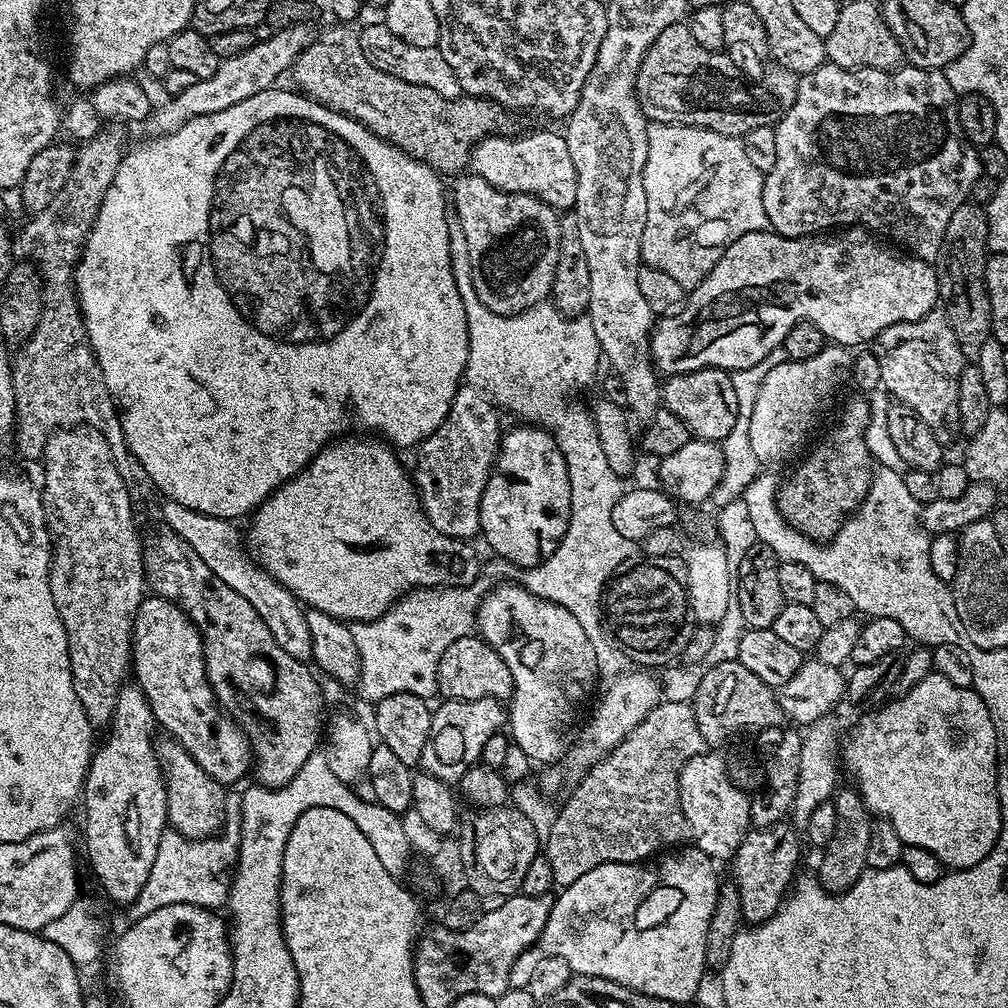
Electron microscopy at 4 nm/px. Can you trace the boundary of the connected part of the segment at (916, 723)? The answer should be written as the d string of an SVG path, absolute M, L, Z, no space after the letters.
M934 670L908 692L897 695L896 698L897 700L889 699L887 701L889 704L885 708L878 709L873 716L858 721L849 732L847 729L838 748L839 763L842 765L843 771L845 768L852 775L851 783L863 798L871 815L890 822L890 826L894 826L894 830L898 830L898 838L902 838L905 846L922 846L922 850L930 850L930 854L938 857L948 870L972 868L978 862L982 862L982 858L986 858L986 854L990 854L990 850L994 850L1000 833L1000 803L996 785L996 765L998 763L996 723L990 718L990 710L986 710L986 702L982 702L982 698L977 694L975 688L954 686L954 682L942 678L942 674L938 674Z

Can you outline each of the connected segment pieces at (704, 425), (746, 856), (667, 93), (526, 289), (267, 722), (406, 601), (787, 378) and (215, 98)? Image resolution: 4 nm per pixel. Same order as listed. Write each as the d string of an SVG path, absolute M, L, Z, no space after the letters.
M703 368L686 374L669 376L662 384L662 404L670 409L682 422L686 422L689 433L697 440L723 442L734 429L738 418L738 399L729 373L721 368Z
M788 822L769 828L752 828L746 838L742 838L742 846L738 846L730 867L738 898L742 898L742 920L745 925L766 922L784 903L793 887L792 879L796 876L796 867L800 864L800 840L802 844L801 833Z
M681 22L666 26L658 38L646 50L642 58L642 66L636 79L636 97L640 100L640 108L649 121L658 124L681 124L682 126L698 126L706 130L714 130L718 134L743 138L757 126L774 126L794 106L794 98L798 94L798 76L795 72L787 72L779 66L772 66L765 76L748 81L740 73L740 68L724 56L723 51L711 52L706 46L701 46L690 34L687 23Z
M464 174L457 180L460 181L450 188L450 204L455 219L462 226L462 234L466 234L474 290L482 306L499 316L513 316L535 304L545 303L552 295L554 270L558 266L560 253L560 216L557 209L530 194L498 190L490 186L486 178L475 174Z
M163 530L152 541L143 545L144 579L147 587L155 595L166 598L196 623L196 629L204 643L204 665L208 681L216 695L221 708L235 720L240 729L248 735L252 744L254 776L266 788L281 788L292 781L306 766L306 758L310 758L321 747L322 733L326 728L324 714L324 696L320 693L320 684L316 681L317 673L305 661L290 658L278 642L274 642L274 634L266 630L266 622L258 618L258 610L238 594L238 590L230 590L198 553L190 542L183 540L177 532Z
M482 584L418 588L401 596L378 619L353 623L354 646L358 646L360 655L360 677L356 684L361 694L369 702L398 693L435 699L440 692L438 666L442 654L458 638L473 635L477 627L480 601L486 595Z
M826 346L814 358L786 360L762 379L750 417L750 445L758 465L784 464L797 459L796 451L816 428L828 399L849 375L853 353L844 346Z
M306 24L290 26L289 28L278 28L275 29L273 37L269 41L255 41L250 46L250 50L242 50L242 54L234 54L234 58L221 60L218 70L214 70L214 74L210 74L210 78L195 80L187 90L182 90L182 94L171 97L166 106L155 109L151 113L150 124L160 128L156 130L180 128L186 122L190 122L190 118L198 118L202 114L218 114L218 110L226 110L229 106L238 106L238 102L246 102L246 98L254 98L254 94L267 92L269 88L279 81L276 79L283 72L285 75L291 69L292 65L296 63L297 58L302 54L302 50L306 50L306 46L314 39L314 32L311 32L312 30Z

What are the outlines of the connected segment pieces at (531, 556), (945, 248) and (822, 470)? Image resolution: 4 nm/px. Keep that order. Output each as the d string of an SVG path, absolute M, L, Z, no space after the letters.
M535 426L519 427L503 433L492 477L482 494L480 531L482 540L496 551L499 559L509 565L517 564L517 569L523 570L550 558L566 534L570 522L570 474L566 470L566 458L562 458L562 450L551 434Z
M965 202L950 217L950 226L946 226L940 258L935 261L934 267L940 291L939 303L966 358L977 356L992 334L990 298L984 285L984 262L989 255L987 211L975 202Z
M852 400L848 405L844 408L844 413L840 416L840 421L837 422L836 425L832 428L832 433L829 434L828 437L825 438L824 441L821 442L820 445L817 446L816 449L813 450L812 453L809 454L808 457L805 458L804 461L801 459L799 463L795 465L796 473L793 474L792 477L789 478L788 481L781 483L776 490L776 505L778 506L778 510L782 514L782 518L788 525L792 528L797 528L801 534L804 536L809 536L811 540L815 540L817 542L827 542L832 539L833 536L836 535L836 531L842 527L845 520L848 519L849 516L852 515L853 512L856 511L860 506L860 501L866 498L866 494L868 493L868 487L872 484L872 478L874 475L874 463L872 464L872 452L868 449L868 440L864 437L864 431L868 428L868 404L864 400Z

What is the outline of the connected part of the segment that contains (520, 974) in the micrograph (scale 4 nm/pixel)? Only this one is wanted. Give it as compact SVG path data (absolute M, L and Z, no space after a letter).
M684 846L665 860L657 859L652 869L647 863L619 864L610 862L587 871L582 878L571 883L553 899L550 918L540 939L525 950L510 970L509 985L527 988L538 962L544 956L566 958L577 976L597 976L618 982L635 992L662 998L673 1006L692 1004L696 998L698 982L706 971L706 930L718 898L721 877L716 877L717 861L695 846Z

